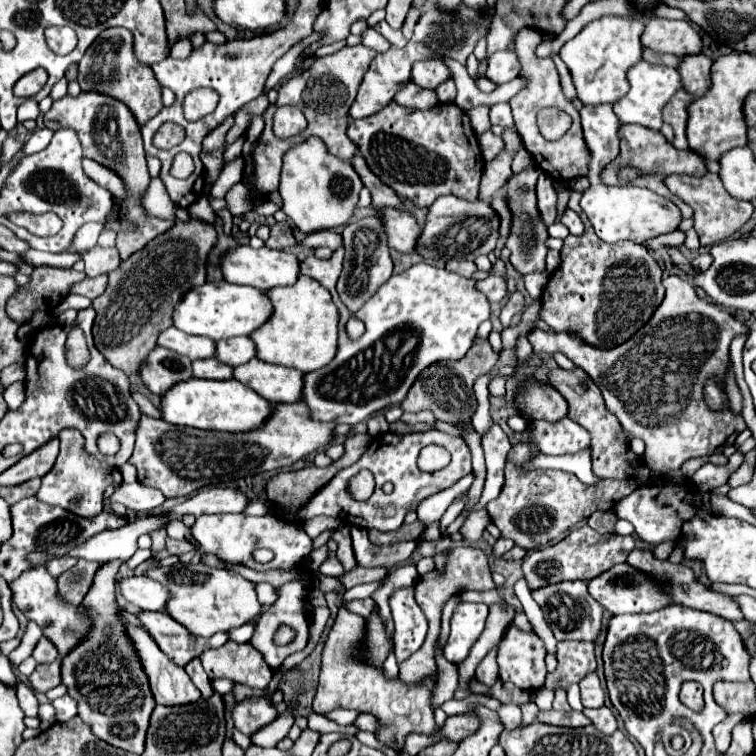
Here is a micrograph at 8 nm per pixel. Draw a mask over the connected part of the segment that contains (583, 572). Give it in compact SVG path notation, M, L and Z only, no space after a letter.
M581 525L581 527L573 529L557 545L531 551L523 559L523 575L525 575L531 591L553 585L553 583L561 583L561 581L573 581L573 579L591 581L593 577L601 575L603 571L611 569L613 565L623 563L627 559L627 555L633 551L633 547L635 547L633 535L627 535L627 537L601 535L601 533L593 531L589 525Z

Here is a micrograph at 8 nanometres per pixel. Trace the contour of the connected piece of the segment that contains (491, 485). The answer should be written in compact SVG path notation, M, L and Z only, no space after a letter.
M497 423L491 427L489 433L483 435L483 449L485 449L485 463L487 463L487 481L481 495L481 503L478 503L472 511L484 509L491 499L497 497L503 485L503 465L505 465L507 451L511 449L511 443Z

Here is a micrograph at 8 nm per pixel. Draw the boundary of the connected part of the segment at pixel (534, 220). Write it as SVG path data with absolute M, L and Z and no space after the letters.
M537 165L527 167L525 171L521 171L519 175L513 175L507 183L509 193L509 207L513 211L513 225L511 225L511 235L505 243L505 247L511 249L511 263L513 267L525 275L525 273L533 273L533 271L545 271L545 255L547 255L547 247L545 247L545 239L549 237L547 227L541 223L539 211L537 211L537 199L535 199L535 183L537 177L541 175L541 169Z

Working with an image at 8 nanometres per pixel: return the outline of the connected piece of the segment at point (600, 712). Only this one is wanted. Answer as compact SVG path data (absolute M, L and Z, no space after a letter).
M599 707L599 709L583 709L583 713L593 721L593 725L605 733L605 735L611 735L617 731L617 719L615 715L607 709L607 707Z

